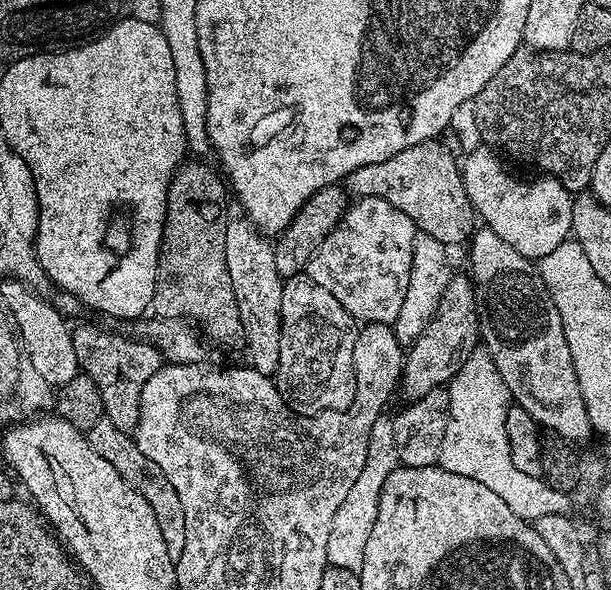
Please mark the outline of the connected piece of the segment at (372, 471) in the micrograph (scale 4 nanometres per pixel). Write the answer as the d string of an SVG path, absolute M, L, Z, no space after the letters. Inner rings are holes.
M384 415L373 423L373 431L369 435L369 455L365 455L365 467L361 467L361 476L349 491L349 496L337 507L337 515L333 515L333 527L329 527L329 551L327 564L362 570L365 543L369 543L369 531L373 531L373 523L377 523L377 511L381 499L381 487L385 487L385 479L397 467L397 443L393 443L393 420Z

